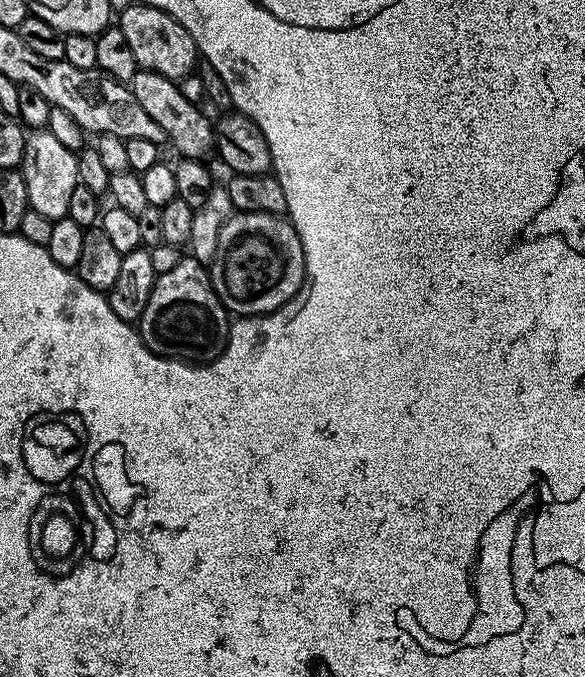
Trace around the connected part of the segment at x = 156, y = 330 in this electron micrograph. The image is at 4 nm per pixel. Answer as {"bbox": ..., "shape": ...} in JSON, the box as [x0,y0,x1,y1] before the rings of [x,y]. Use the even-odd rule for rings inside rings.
{"bbox":[138,254,230,366],"shape":[[[188,254],[178,266],[157,275],[150,302],[138,321],[138,334],[152,356],[168,356],[174,362],[189,360],[195,366],[208,364],[224,352],[229,327],[230,313],[214,290],[209,269]]]}

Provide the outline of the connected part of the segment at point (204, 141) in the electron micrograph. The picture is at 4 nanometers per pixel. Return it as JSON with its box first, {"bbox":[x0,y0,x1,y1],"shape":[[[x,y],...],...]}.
{"bbox":[128,69,215,161],"shape":[[[137,69],[132,80],[128,82],[135,100],[158,126],[162,126],[167,141],[180,152],[183,159],[207,161],[215,153],[215,127],[212,120],[200,112],[197,103],[186,100],[178,84],[164,75],[153,71]]]}

